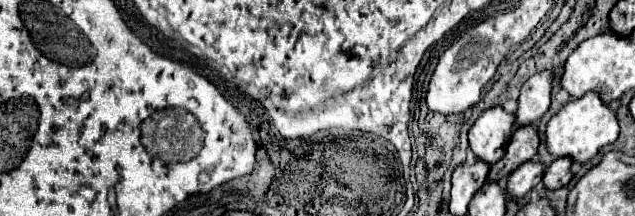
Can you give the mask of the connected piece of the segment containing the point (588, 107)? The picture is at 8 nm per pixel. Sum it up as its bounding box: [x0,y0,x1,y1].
[546,91,618,163]

